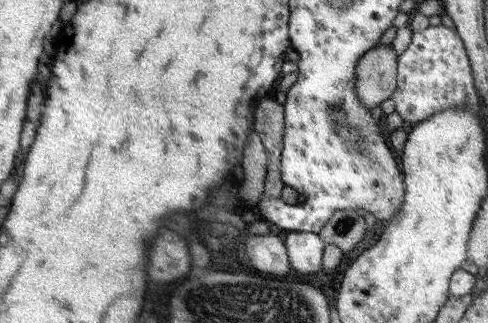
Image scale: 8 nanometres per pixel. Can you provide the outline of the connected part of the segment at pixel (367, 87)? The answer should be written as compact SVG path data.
M392 46L374 47L359 60L356 70L356 89L360 100L374 110L384 100L392 98L396 88L396 54Z

